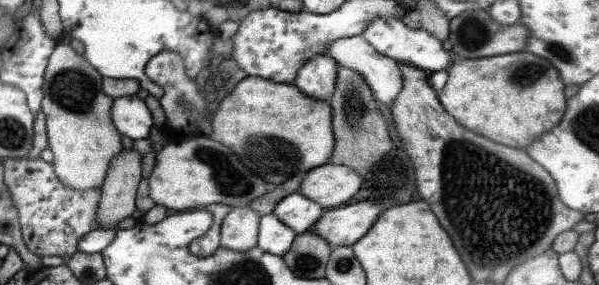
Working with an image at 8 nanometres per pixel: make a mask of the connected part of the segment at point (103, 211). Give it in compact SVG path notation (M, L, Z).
M121 149L114 159L111 159L109 170L105 174L105 179L100 185L101 196L95 208L95 221L97 221L97 230L115 230L117 231L117 223L127 219L135 211L135 196L141 179L141 156L137 156L135 149Z

